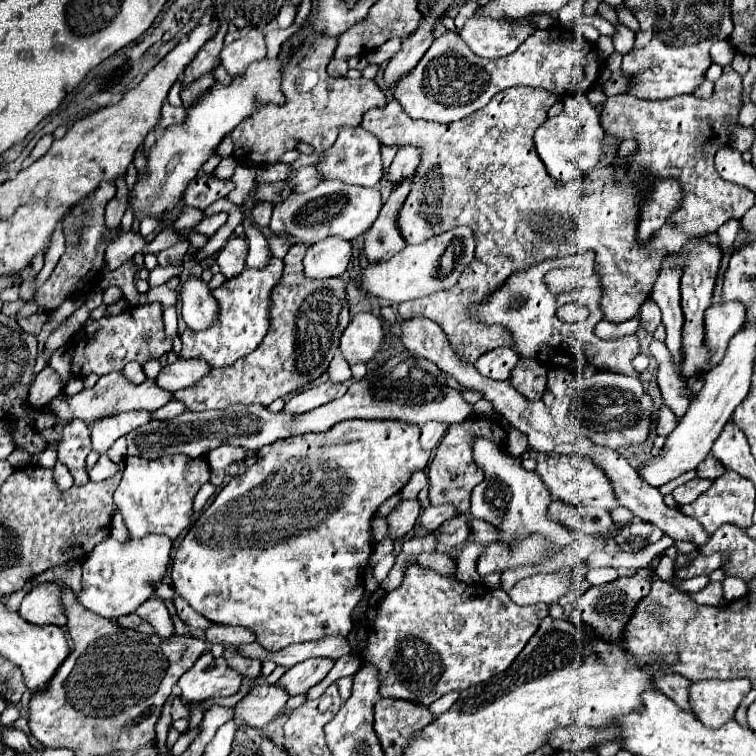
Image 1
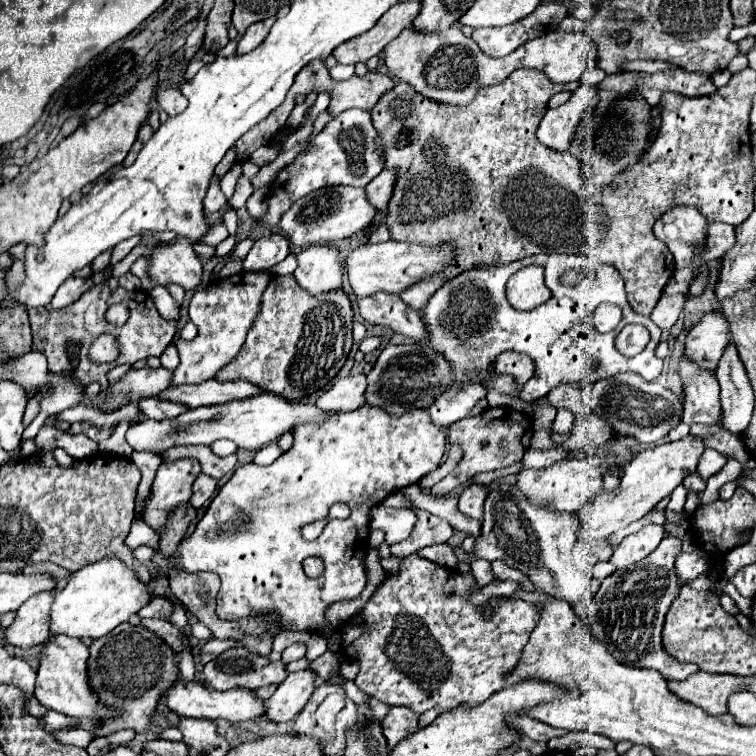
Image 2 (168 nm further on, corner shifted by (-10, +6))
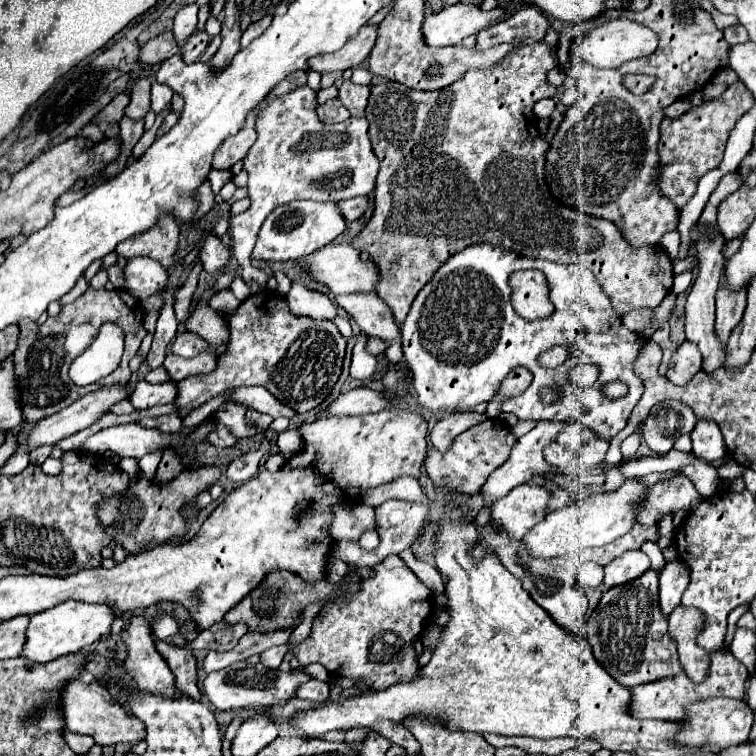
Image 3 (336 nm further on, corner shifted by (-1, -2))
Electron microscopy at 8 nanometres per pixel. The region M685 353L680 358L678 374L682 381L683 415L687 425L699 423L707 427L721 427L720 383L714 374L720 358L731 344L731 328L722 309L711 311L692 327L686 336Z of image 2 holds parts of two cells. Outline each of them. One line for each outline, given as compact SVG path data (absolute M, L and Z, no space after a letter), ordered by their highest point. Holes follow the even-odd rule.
M722 309L711 311L686 336L685 353L700 368L715 372L731 344L731 328Z
M686 353L680 358L678 374L682 381L683 415L687 425L699 423L721 427L720 383L714 372L700 368Z

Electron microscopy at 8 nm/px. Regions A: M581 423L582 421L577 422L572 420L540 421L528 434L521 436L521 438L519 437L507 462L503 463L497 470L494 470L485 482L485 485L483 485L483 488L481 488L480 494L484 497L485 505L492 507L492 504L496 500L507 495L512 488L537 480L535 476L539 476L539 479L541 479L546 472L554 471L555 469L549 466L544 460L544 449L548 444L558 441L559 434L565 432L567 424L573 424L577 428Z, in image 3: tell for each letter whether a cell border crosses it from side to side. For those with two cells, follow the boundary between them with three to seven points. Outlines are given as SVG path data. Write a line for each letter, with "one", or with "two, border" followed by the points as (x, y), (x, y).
A: one

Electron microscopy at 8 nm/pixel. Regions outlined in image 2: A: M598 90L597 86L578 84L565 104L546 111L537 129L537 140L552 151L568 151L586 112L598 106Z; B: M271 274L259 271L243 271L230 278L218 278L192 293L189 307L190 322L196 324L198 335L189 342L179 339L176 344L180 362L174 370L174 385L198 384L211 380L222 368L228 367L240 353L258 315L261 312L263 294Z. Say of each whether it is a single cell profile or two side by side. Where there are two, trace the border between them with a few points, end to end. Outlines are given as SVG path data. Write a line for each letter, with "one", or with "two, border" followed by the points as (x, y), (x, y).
A: one
B: one

